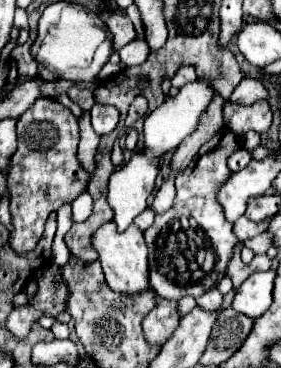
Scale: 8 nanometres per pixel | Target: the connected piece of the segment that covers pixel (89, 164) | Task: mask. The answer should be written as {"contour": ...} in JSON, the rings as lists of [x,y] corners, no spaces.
{"contour":[[[85,112],[83,118],[79,120],[81,126],[81,142],[79,142],[79,162],[83,166],[83,170],[87,170],[89,176],[95,174],[95,150],[99,146],[99,134],[91,128],[89,122],[89,114]]]}

